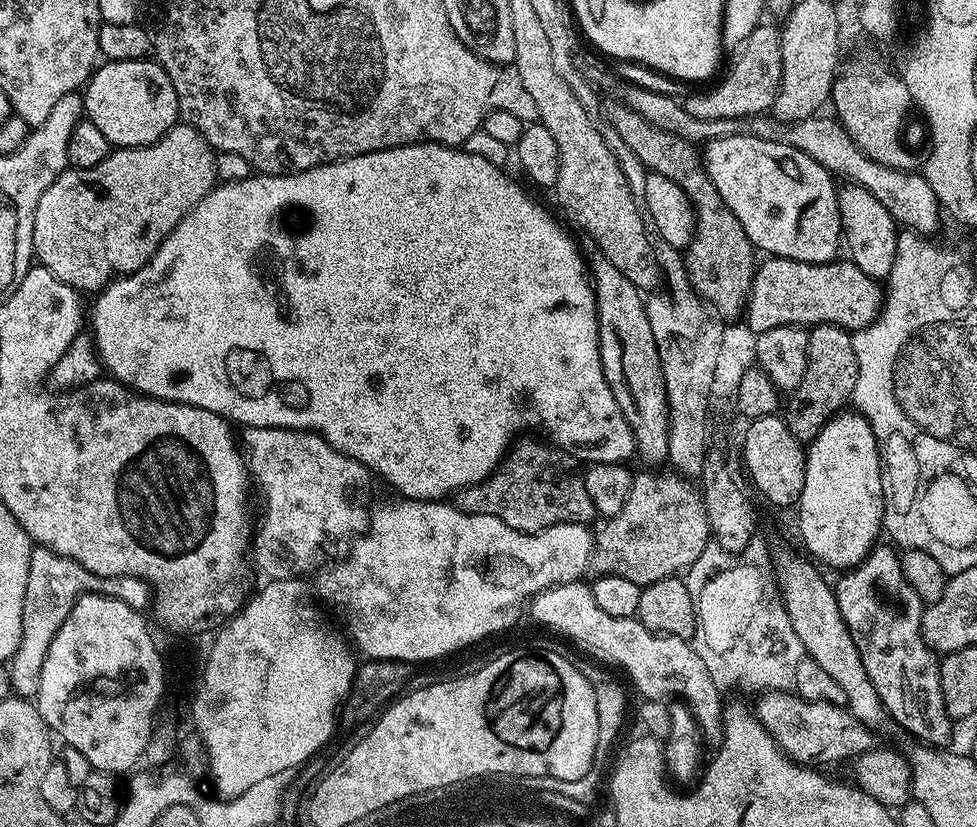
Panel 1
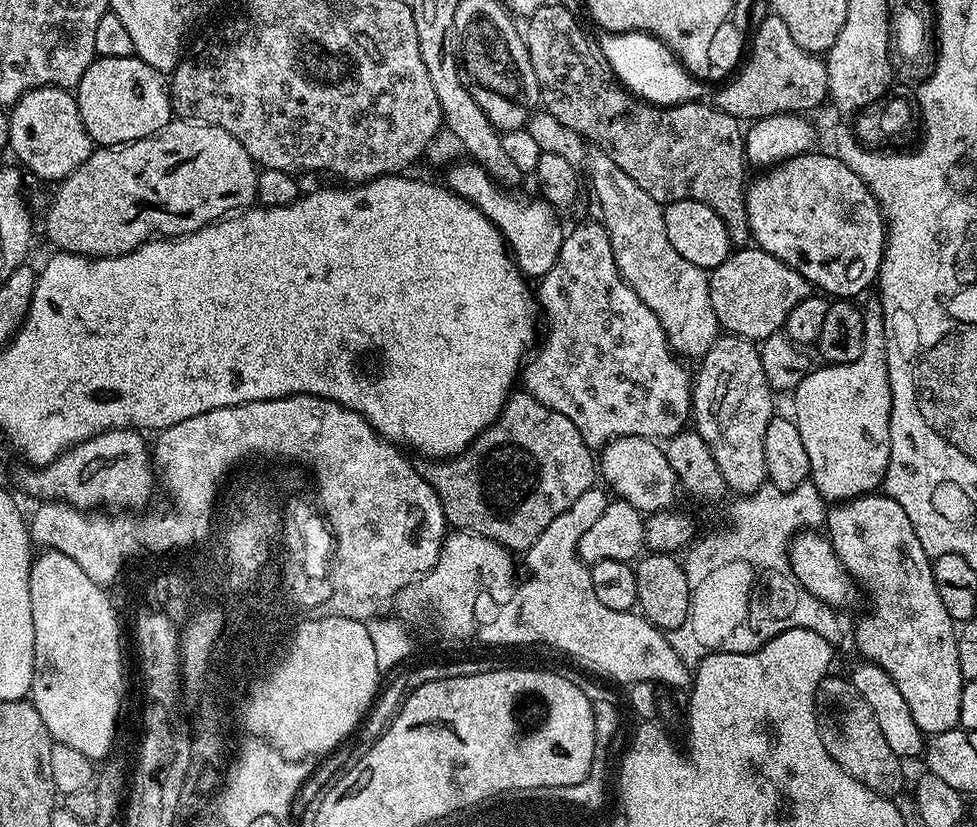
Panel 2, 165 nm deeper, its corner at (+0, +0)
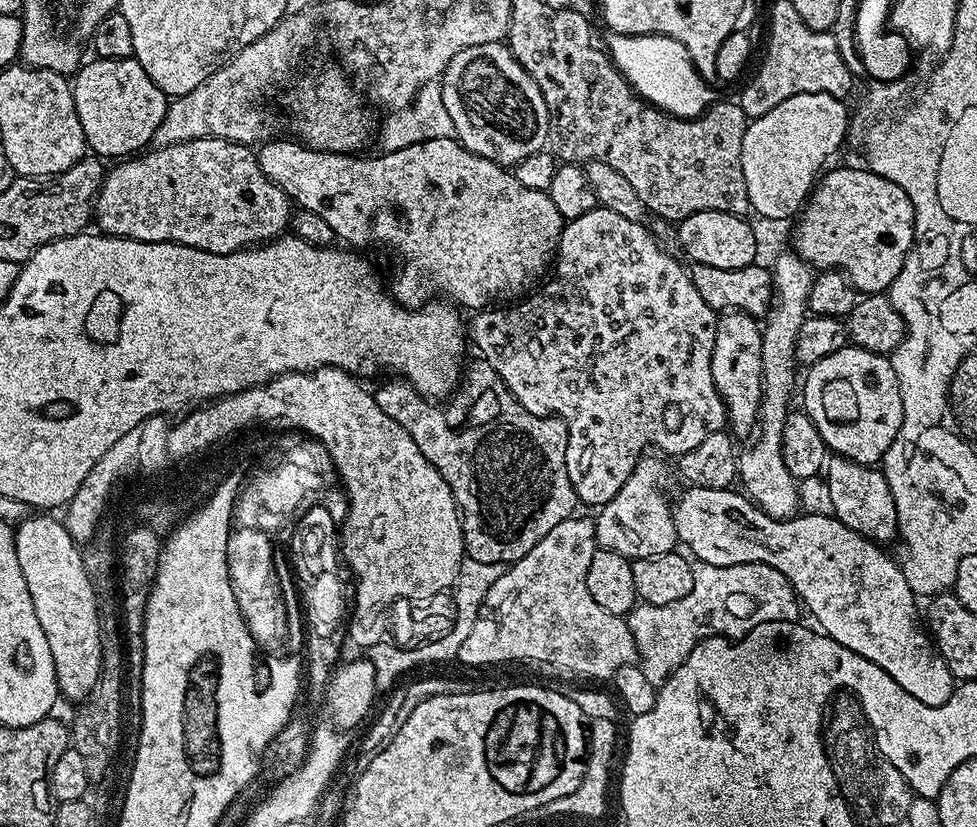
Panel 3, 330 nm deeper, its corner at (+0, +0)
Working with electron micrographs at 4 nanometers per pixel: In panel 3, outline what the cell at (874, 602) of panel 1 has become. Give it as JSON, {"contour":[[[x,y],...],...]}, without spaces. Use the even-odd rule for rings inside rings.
{"contour":[[[829,455],[826,460],[828,476],[828,504],[837,520],[866,540],[885,542],[898,536],[898,514],[894,494],[890,494],[888,480],[879,467],[859,464],[845,456]]]}

